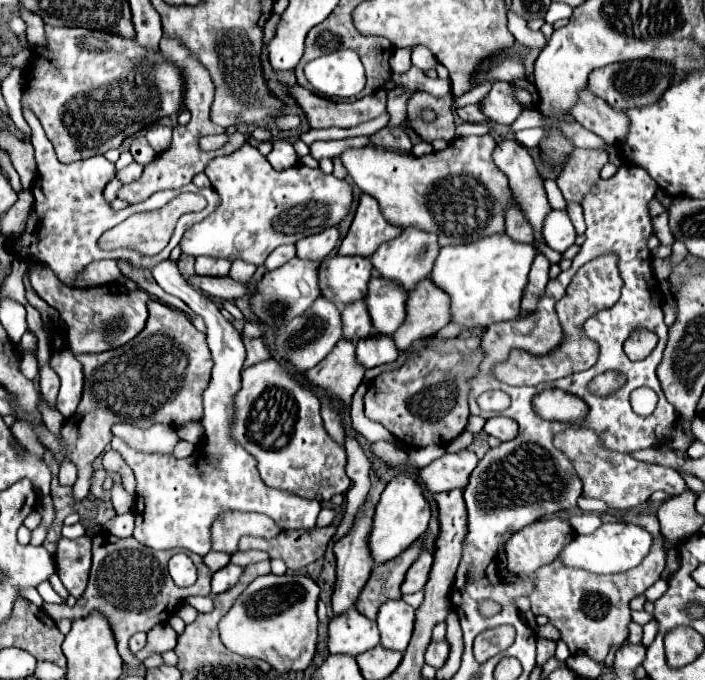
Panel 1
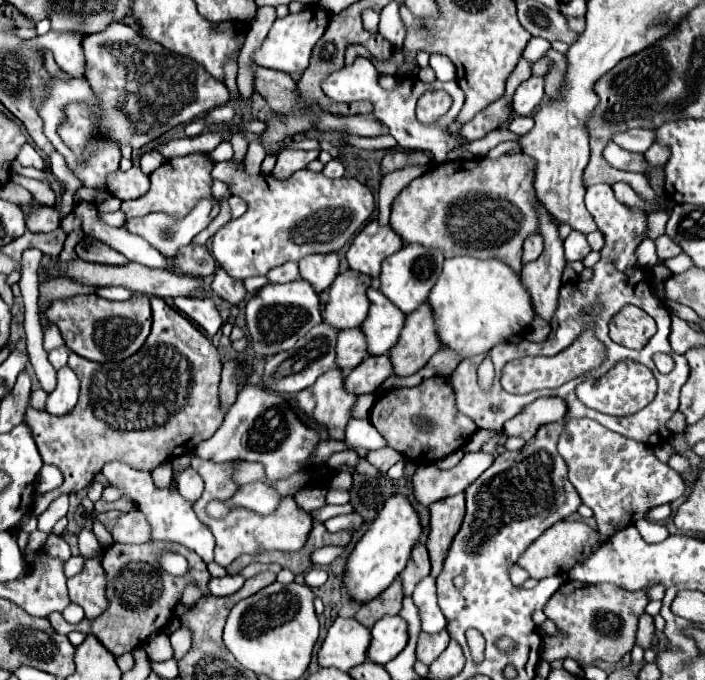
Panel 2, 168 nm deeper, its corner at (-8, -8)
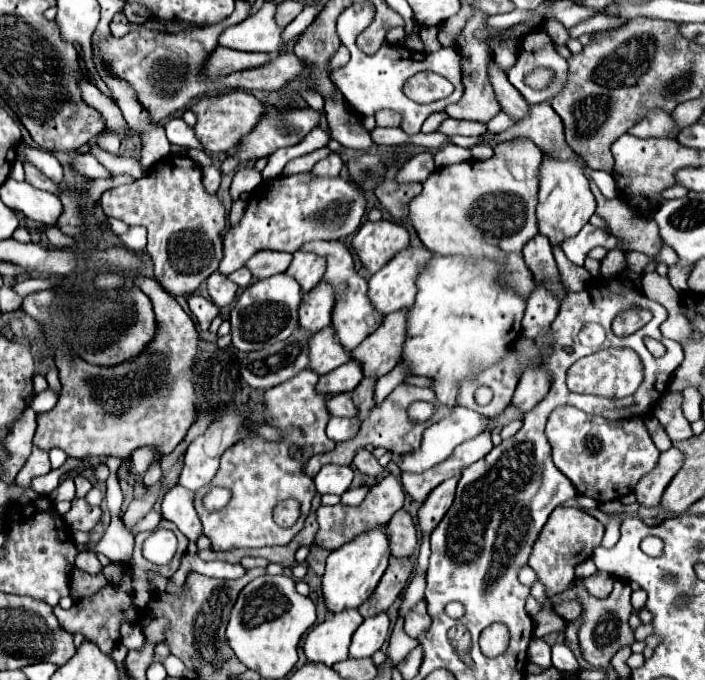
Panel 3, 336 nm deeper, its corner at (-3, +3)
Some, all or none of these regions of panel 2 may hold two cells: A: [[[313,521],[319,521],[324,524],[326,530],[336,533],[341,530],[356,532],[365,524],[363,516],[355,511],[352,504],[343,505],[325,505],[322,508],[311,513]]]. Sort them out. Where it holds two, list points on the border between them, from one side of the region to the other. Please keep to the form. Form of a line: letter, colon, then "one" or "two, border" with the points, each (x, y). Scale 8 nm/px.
A: two, border (354, 512), (333, 515), (323, 523)

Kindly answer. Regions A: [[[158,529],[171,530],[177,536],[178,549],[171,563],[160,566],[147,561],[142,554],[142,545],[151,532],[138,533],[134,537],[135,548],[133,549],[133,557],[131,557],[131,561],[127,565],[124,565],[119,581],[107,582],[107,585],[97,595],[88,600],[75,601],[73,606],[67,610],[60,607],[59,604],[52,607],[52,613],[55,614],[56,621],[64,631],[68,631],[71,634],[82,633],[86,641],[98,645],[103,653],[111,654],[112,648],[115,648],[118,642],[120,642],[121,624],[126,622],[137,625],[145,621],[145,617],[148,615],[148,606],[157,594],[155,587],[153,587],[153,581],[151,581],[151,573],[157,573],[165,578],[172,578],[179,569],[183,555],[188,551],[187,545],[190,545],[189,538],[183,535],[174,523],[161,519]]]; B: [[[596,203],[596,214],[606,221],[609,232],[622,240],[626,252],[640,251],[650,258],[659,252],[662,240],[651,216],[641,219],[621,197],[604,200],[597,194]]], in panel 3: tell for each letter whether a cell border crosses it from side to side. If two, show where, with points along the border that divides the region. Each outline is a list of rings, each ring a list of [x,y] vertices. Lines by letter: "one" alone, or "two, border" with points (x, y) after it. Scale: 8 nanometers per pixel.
A: one
B: one

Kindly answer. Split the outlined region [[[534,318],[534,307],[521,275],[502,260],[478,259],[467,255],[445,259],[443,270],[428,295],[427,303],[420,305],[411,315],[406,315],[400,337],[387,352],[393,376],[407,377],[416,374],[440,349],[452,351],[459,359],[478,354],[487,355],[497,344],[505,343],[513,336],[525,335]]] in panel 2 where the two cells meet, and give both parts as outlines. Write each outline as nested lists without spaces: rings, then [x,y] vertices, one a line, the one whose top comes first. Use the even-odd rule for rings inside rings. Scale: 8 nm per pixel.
[[[457,256],[445,259],[443,270],[428,295],[427,304],[431,306],[436,325],[436,335],[441,349],[448,349],[459,359],[465,359],[487,352],[497,344],[505,343],[513,336],[523,336],[535,318],[530,294],[518,275],[508,264],[497,259],[478,259],[470,256]]]
[[[424,303],[411,315],[406,315],[400,337],[387,352],[393,376],[416,374],[440,349],[431,306]]]

